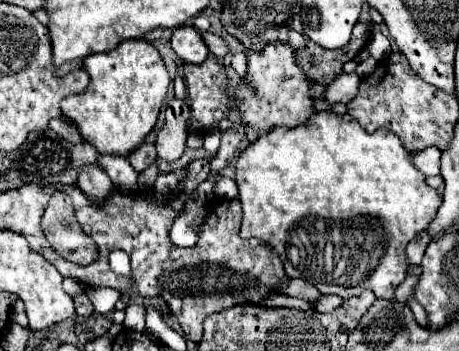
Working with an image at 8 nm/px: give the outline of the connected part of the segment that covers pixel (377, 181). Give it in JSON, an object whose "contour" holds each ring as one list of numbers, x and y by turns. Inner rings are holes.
{"contour":[[320,111,308,123,298,125,294,129,272,129,270,133,262,135,254,143,250,143,244,151,240,151,240,155,236,159,234,181,238,185,238,199,240,199,242,211,244,211,240,235,244,239,256,237,256,239,262,239,264,243,268,243,278,253,278,257,282,259,288,277,306,279,306,281,314,283,324,295,340,295,342,299,348,299,352,295,360,295,364,289,372,289,376,293,376,297,394,299,394,291,406,279,406,271,408,271,408,257,406,257,404,249,406,249,408,241,412,241,418,233,426,231,426,227,434,221,436,211,438,211,440,201,442,201,438,191,432,189,430,185,426,185,424,175,412,165,410,153,402,147,398,137,394,137,394,133,390,133,386,129,378,129,370,135,348,113,336,115,334,111]]}

